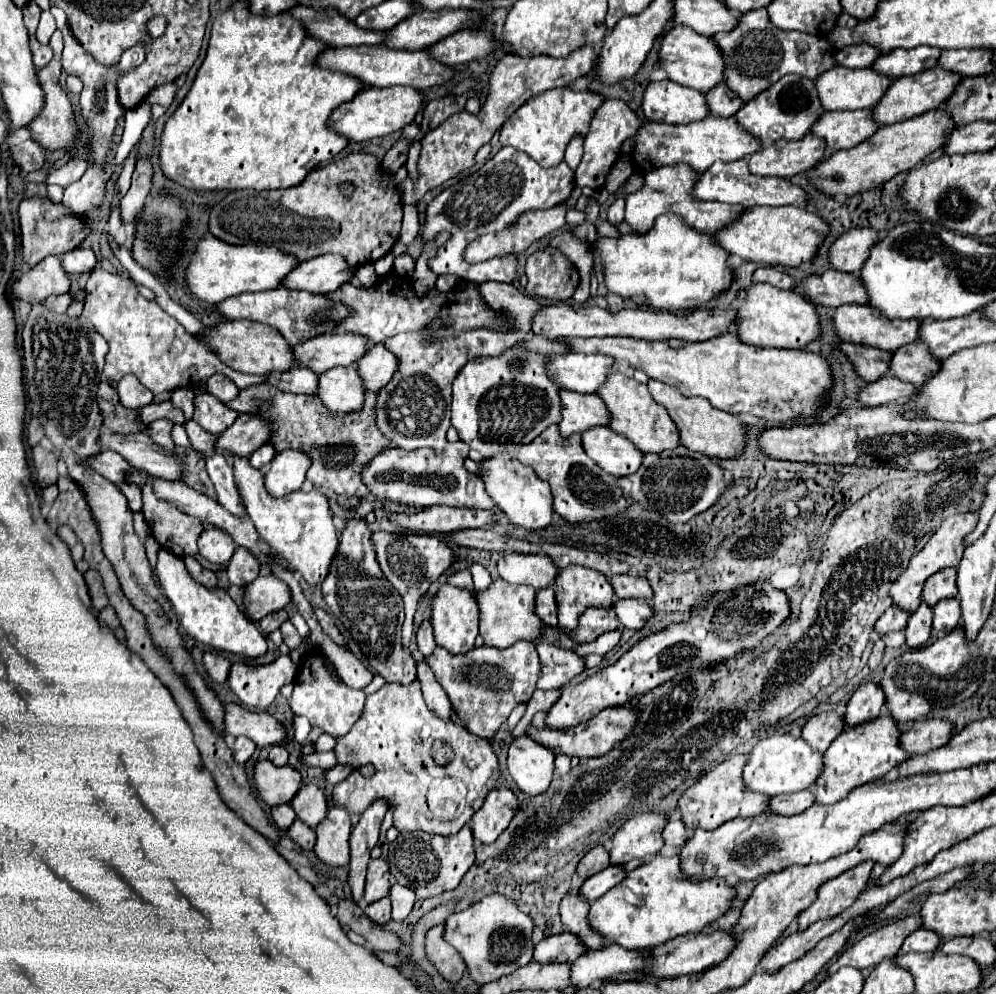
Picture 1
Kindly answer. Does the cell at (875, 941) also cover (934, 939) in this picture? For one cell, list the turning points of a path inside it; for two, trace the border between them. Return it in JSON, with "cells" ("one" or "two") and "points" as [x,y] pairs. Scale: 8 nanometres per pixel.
{"cells":"two","points":[[899,955],[900,948],[902,947],[904,940],[910,934],[912,934],[912,932],[915,932],[918,928],[922,927]]}

